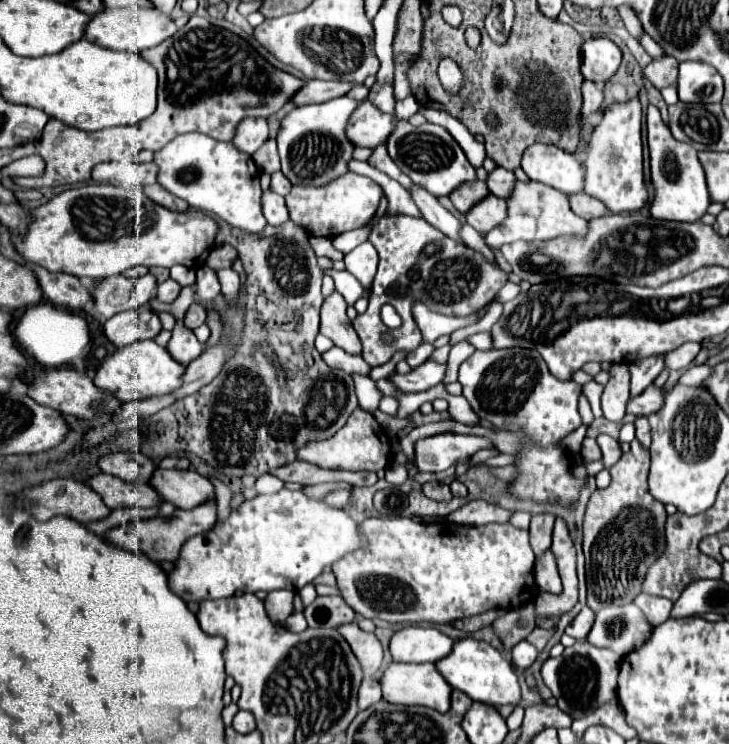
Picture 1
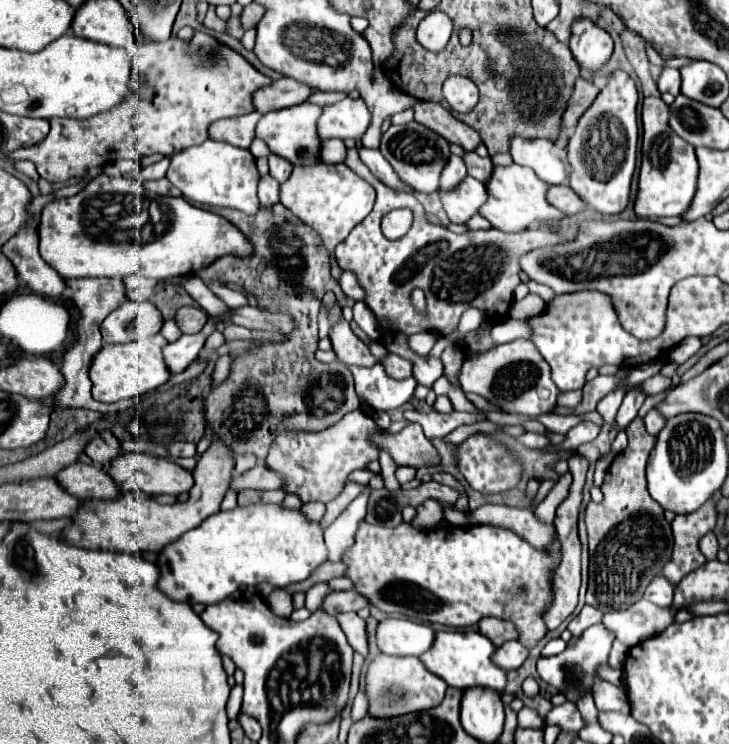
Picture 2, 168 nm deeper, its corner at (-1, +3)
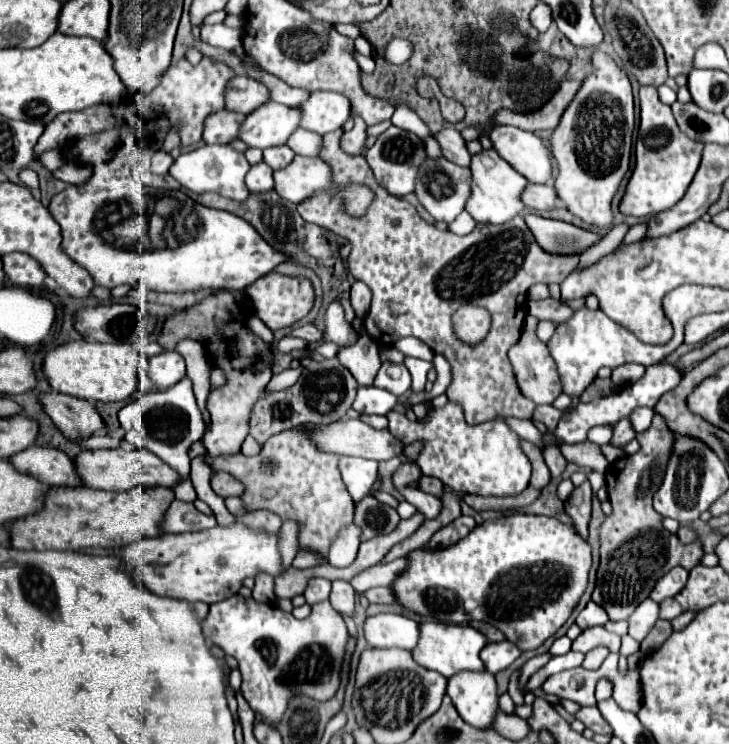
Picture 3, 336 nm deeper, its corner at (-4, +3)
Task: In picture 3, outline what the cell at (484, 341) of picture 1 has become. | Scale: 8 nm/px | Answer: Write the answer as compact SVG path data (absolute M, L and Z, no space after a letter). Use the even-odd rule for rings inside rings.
M542 320L542 322L538 322L538 326L536 326L536 336L538 336L542 342L548 342L550 336L554 334L554 328L556 328L554 322Z

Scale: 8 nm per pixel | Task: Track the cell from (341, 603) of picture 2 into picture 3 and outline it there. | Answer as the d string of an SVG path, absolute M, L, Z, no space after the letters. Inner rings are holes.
M370 588L364 592L364 596L368 598L368 602L374 602L374 604L392 604L394 602L392 590L388 588Z

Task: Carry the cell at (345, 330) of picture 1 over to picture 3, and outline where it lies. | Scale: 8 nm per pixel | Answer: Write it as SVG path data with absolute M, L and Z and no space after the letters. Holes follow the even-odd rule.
M368 334L361 335L352 346L340 348L336 358L352 372L360 386L370 386L380 368L378 344Z

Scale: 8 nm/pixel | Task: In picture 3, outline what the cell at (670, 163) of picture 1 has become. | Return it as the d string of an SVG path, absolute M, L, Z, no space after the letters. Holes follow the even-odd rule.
M642 86L640 88L640 130L636 140L636 168L626 186L626 194L620 202L620 212L626 216L644 218L676 206L684 198L700 166L702 146L704 146L702 142L692 142L686 134L680 134L680 128L676 126L670 106L658 100L656 88Z

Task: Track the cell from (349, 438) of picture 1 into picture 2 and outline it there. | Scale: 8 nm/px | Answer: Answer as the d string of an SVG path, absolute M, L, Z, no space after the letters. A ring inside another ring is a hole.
M361 410L345 414L337 426L329 426L319 432L291 432L285 430L277 434L269 454L265 458L265 466L281 476L285 494L295 494L301 502L331 502L341 494L347 476L353 470L365 468L371 460L377 460L377 448L369 442L369 436L377 432L377 424L373 418L365 416Z

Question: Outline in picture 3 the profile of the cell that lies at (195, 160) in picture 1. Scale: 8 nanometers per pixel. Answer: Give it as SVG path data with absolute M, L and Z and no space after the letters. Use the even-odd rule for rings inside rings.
M204 144L192 152L184 152L176 158L176 162L170 168L170 174L188 190L196 194L204 192L216 192L220 196L232 198L236 202L244 202L250 196L250 190L246 188L246 174L250 170L250 164L242 152L236 152L232 146L220 146L220 144Z

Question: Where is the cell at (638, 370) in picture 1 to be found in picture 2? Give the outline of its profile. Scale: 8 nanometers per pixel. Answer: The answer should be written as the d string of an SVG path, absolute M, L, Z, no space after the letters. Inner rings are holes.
M635 386L631 392L625 394L623 404L621 404L619 412L617 412L617 424L619 424L621 430L627 428L627 426L637 418L637 412L639 412L643 400L645 400L645 396L643 396L637 388L639 388L639 386Z

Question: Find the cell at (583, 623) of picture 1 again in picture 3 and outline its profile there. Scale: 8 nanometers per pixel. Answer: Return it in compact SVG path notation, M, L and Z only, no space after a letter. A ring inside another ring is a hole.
M592 600L586 604L586 608L578 614L576 618L576 624L586 630L586 628L592 628L592 626L604 626L608 622L608 614L598 606L594 604Z

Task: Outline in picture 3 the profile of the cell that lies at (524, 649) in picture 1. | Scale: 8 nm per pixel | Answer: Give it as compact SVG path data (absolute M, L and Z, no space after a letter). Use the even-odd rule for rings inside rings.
M504 640L488 644L488 648L484 648L484 654L480 654L480 658L484 658L484 666L488 666L490 674L498 674L506 670L520 654L522 652L514 642Z

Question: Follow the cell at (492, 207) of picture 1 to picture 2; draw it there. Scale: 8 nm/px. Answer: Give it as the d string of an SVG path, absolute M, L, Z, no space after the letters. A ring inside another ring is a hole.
M467 176L453 190L439 188L439 198L441 198L441 204L443 204L447 218L453 224L463 224L473 214L477 214L481 204L485 204L487 192L485 192L483 182L477 182L475 178Z

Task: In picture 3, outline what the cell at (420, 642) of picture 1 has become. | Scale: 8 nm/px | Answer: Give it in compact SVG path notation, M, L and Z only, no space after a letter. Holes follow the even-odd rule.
M376 614L364 624L364 636L372 648L414 650L420 640L420 624L402 614Z

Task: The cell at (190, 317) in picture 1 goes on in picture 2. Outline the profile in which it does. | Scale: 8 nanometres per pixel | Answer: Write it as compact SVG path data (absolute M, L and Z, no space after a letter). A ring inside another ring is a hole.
M193 306L179 308L175 314L175 322L183 330L183 334L197 334L207 320L209 316L201 308L193 308Z

